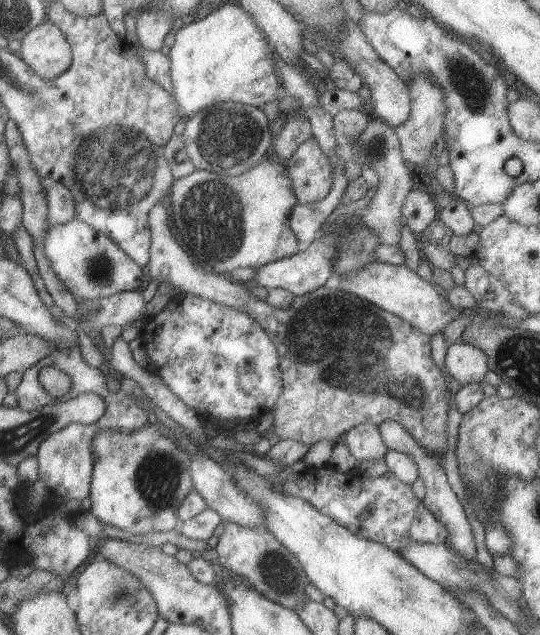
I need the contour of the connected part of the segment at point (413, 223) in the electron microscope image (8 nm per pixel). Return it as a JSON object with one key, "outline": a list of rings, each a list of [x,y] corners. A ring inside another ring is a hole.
{"outline":[[[411,189],[402,204],[402,216],[413,234],[421,233],[429,223],[437,218],[438,209],[435,201],[418,189]]]}

